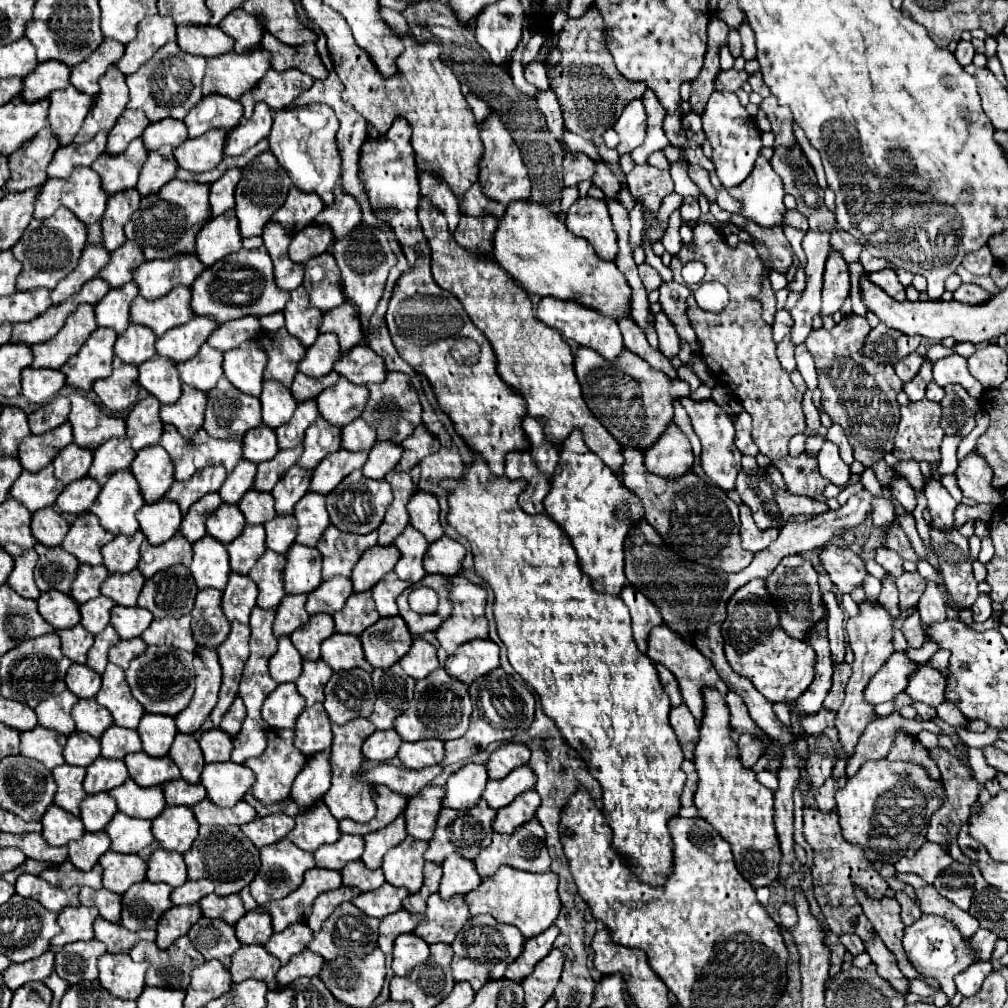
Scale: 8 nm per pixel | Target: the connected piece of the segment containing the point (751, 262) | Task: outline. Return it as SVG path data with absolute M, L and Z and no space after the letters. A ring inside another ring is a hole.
M698 220L692 232L692 246L684 244L682 250L672 256L670 270L674 274L674 280L688 286L682 280L680 270L684 268L684 264L698 260L706 266L704 282L716 280L724 286L730 284L726 286L730 292L730 302L720 314L700 310L692 296L686 300L686 316L702 346L700 352L716 364L708 366L712 374L738 396L742 406L752 416L752 438L760 452L766 454L770 460L784 458L788 454L788 440L794 434L806 430L806 418L802 412L802 394L794 388L788 372L780 366L780 360L776 356L776 342L772 340L772 328L762 320L762 304L756 298L762 290L766 268L762 266L756 250L750 244L738 242L738 246L734 248L728 246L726 238L722 238L714 222Z

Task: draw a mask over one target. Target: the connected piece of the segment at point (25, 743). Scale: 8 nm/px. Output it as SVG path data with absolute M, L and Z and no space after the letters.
M36 726L34 730L20 734L20 754L40 760L48 770L64 764L64 740L54 730Z

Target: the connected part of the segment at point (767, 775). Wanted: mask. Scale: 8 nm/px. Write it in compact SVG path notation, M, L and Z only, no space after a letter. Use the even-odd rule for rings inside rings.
M767 770L759 772L757 773L757 778L762 785L770 788L772 792L776 792L778 789L778 779L772 772Z

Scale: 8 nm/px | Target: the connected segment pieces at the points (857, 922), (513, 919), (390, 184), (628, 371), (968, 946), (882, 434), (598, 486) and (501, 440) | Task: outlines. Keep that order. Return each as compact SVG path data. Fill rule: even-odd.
M804 806L804 836L808 844L814 850L814 868L812 868L812 878L814 878L814 896L820 904L820 910L826 918L828 928L834 934L844 934L852 932L858 934L864 942L872 938L872 926L868 918L864 916L858 900L854 898L852 886L860 886L870 894L872 898L882 898L888 884L886 880L872 868L872 862L864 856L860 846L854 846L842 838L840 824L838 824L838 812L830 810L830 814L822 814L818 808Z
M502 866L502 870L498 870L490 878L484 878L482 884L470 894L466 894L464 898L472 916L490 914L500 924L516 926L522 932L522 936L528 940L528 938L538 936L546 928L550 928L554 920L558 918L562 906L560 906L556 888L558 888L558 876L554 872L530 874L530 872L514 870L510 866Z
M396 118L394 126L390 126L390 130L384 136L368 138L364 142L358 164L360 164L360 182L366 188L374 212L382 214L382 220L390 224L402 246L412 246L422 256L422 228L416 216L420 186L418 186L414 150L410 146L410 134L412 134L410 124L404 118Z
M580 346L574 354L574 370L590 412L622 446L636 446L642 450L650 448L674 416L672 400L690 396L688 382L680 378L668 378L666 374L652 370L642 358L626 348L614 362L606 362L606 358L602 358L598 352Z
M922 914L920 920L916 920L912 926L906 926L902 944L912 966L918 970L918 974L922 974L924 978L936 978L940 984L940 990L948 998L954 998L956 994L954 976L964 972L972 962L990 960L996 940L998 940L996 934L990 934L990 930L984 930L984 928L980 928L972 938L962 938L960 930L956 930L956 926L946 918Z
M842 320L832 330L812 330L806 338L806 346L816 362L818 382L822 390L822 408L832 418L832 422L840 424L846 430L854 458L864 466L872 466L892 450L892 438L896 434L900 418L900 404L894 398L898 392L894 392L896 386L892 384L892 380L882 374L884 366L860 354L860 346L868 330L870 326L866 320Z
M574 429L560 446L560 462L552 474L552 488L544 498L544 506L546 514L550 514L568 534L594 590L618 596L626 584L624 540L630 528L644 520L644 510L638 496L634 496L632 490L588 450L580 429Z
M422 256L422 264L422 272L408 270L406 274L402 274L402 278L398 278L394 286L386 312L386 324L392 342L398 354L418 374L426 376L436 394L438 406L450 416L456 432L474 452L482 454L492 474L502 476L504 456L512 450L530 448L520 426L522 416L526 414L526 402L522 400L522 394L510 390L510 386L498 376L494 348L490 346L482 330L478 330L470 322L458 298L454 298L454 294L434 282L428 256ZM466 338L470 338L470 342L474 344L468 344L468 348L466 344L460 344L464 346L464 350L460 348L454 358L452 348Z

